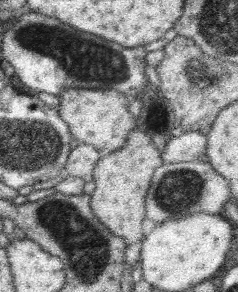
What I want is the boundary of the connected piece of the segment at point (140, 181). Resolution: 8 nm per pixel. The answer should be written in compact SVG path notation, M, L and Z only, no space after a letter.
M139 129L131 130L121 149L107 152L93 168L93 181L97 188L90 196L90 207L97 220L109 229L109 233L122 237L126 246L142 241L143 221L146 219L146 196L154 171L163 164L159 150L151 135Z

